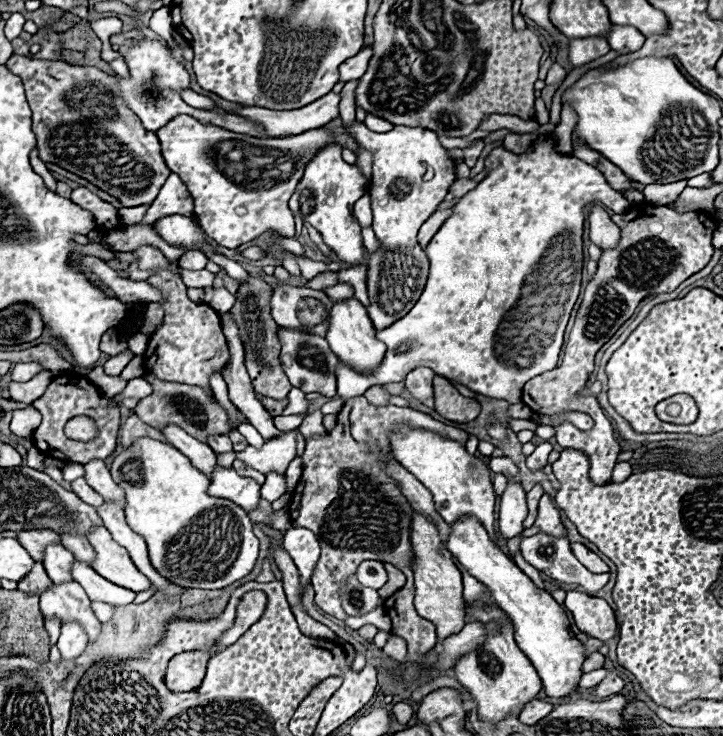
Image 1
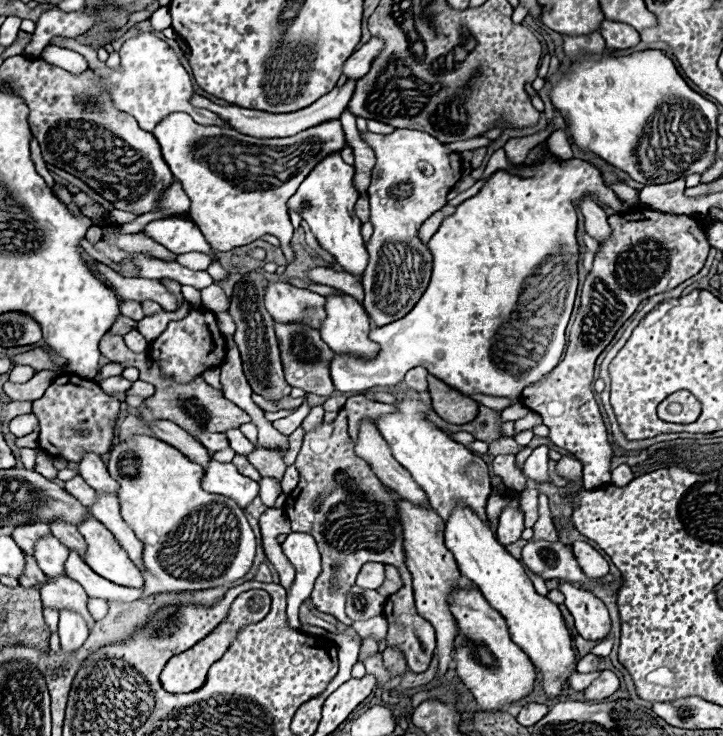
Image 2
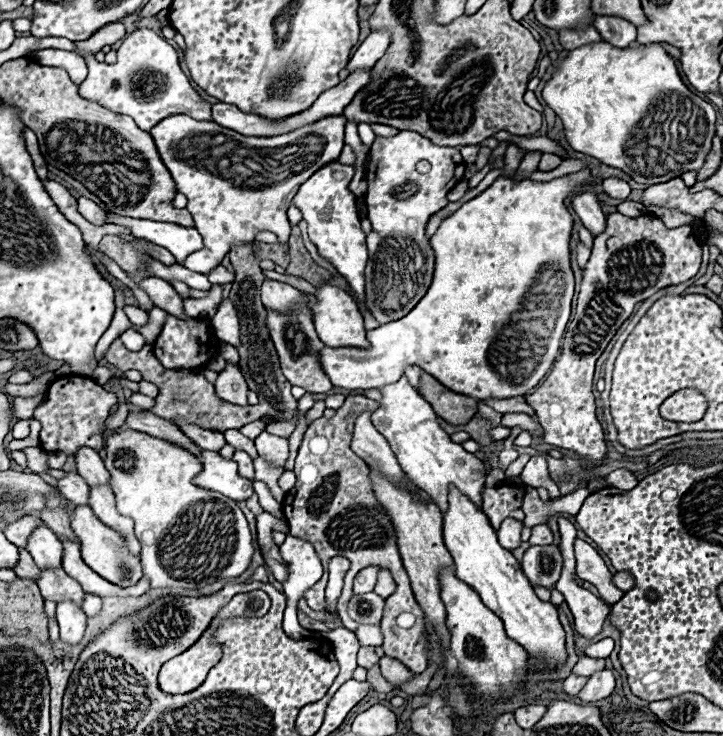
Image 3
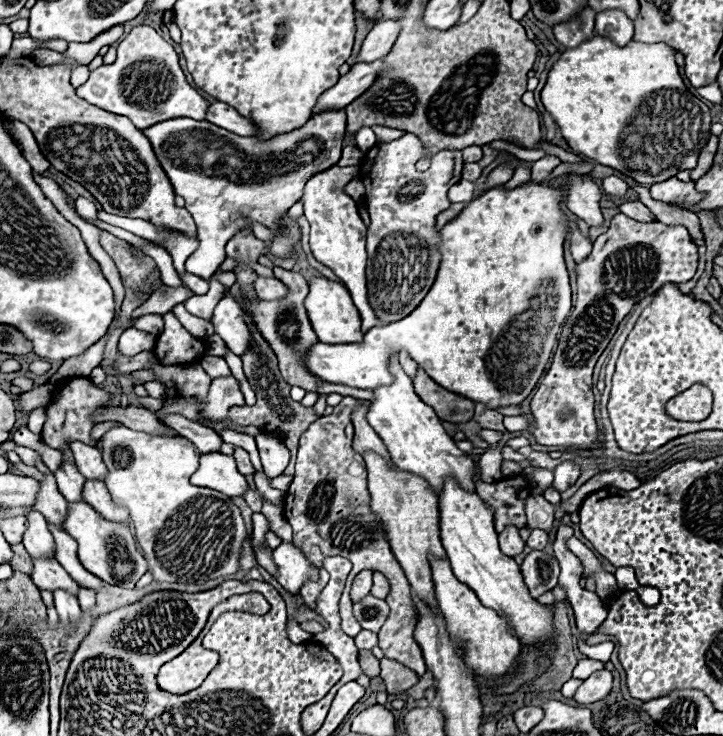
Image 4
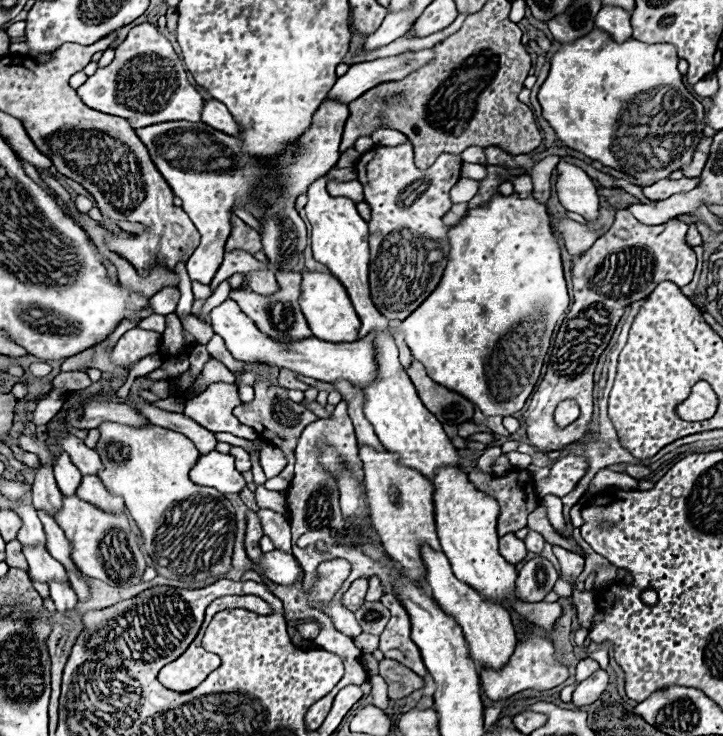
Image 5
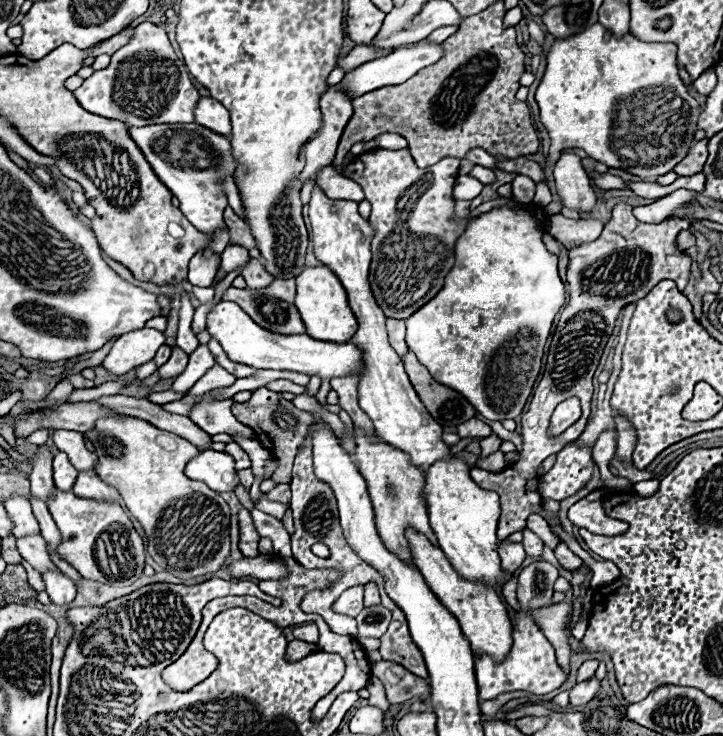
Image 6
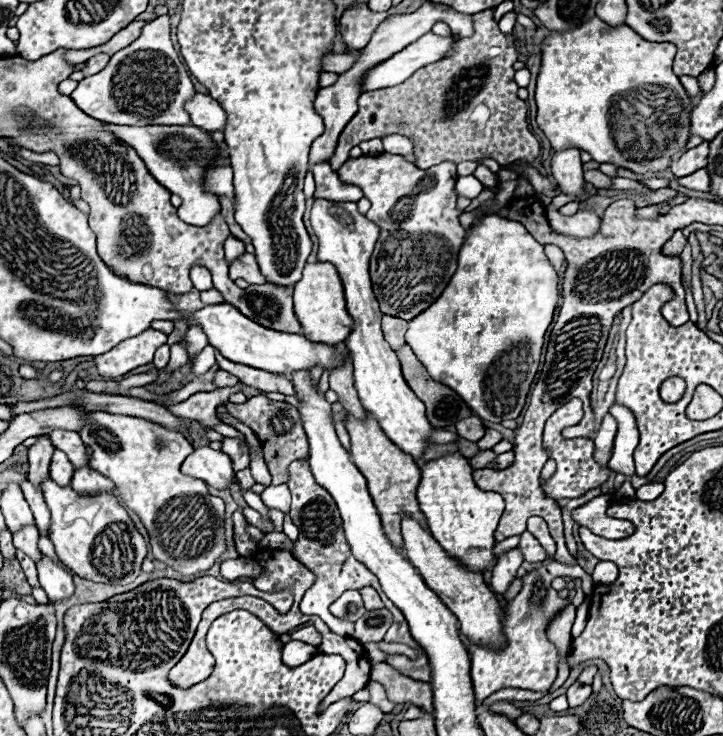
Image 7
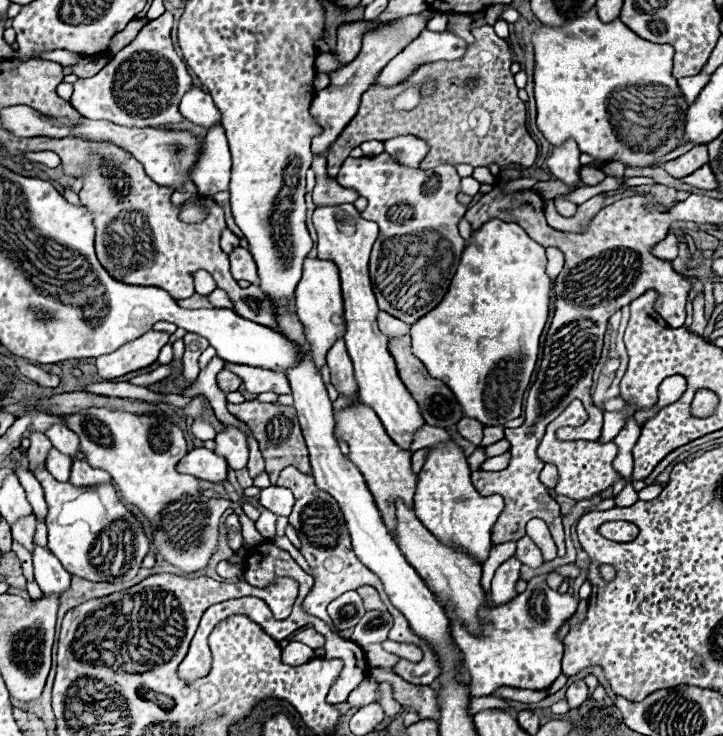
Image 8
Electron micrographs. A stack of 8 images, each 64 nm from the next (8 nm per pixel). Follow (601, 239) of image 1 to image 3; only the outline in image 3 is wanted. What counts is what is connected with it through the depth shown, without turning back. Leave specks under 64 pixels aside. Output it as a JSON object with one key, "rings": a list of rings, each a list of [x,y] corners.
{"rings":[[[582,188],[582,192],[578,192],[572,198],[572,208],[576,210],[576,214],[580,216],[580,220],[584,222],[584,226],[594,234],[602,234],[606,230],[606,216],[600,208],[600,202],[596,198],[596,190],[594,188]]]}

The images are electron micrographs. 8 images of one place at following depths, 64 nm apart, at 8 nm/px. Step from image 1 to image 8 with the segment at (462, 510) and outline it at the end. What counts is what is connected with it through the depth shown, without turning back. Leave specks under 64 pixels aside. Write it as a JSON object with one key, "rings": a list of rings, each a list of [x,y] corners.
{"rings":[[[354,204],[338,206],[316,206],[312,212],[312,222],[318,232],[318,258],[332,260],[340,268],[342,294],[344,294],[344,316],[346,316],[346,346],[354,362],[354,376],[358,382],[360,402],[370,406],[386,428],[386,434],[402,448],[410,450],[414,432],[424,426],[418,402],[410,396],[402,384],[396,362],[388,350],[388,338],[378,330],[378,304],[372,292],[372,282],[368,276],[368,260],[374,240],[378,238],[378,224],[364,220]]]}

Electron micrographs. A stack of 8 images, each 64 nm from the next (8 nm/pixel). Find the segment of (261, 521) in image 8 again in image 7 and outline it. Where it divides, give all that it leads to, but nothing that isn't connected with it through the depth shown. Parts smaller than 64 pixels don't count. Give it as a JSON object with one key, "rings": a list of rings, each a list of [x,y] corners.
{"rings":[[[248,490],[244,494],[244,499],[251,508],[257,510],[262,514],[262,516],[264,516],[264,518],[271,521],[270,516],[268,514],[268,509],[262,502],[259,494],[256,494],[251,490]]]}

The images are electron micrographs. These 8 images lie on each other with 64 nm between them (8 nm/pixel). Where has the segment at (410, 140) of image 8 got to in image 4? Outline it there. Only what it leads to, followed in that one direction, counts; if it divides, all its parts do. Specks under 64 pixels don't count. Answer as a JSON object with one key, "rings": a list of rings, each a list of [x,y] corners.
{"rings":[[[374,126],[372,128],[378,140],[396,140],[398,136],[402,136],[402,130],[396,128],[388,128],[388,126]]]}

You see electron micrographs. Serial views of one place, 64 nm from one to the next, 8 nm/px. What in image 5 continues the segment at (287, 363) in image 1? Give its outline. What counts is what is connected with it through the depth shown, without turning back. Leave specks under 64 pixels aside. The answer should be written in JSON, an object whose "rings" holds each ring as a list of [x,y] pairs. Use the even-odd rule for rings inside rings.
{"rings":[[[280,272],[278,284],[280,284],[280,290],[274,296],[258,296],[258,294],[246,292],[246,290],[232,290],[230,298],[236,300],[240,304],[240,308],[246,312],[246,316],[250,316],[254,320],[254,324],[276,342],[296,342],[296,340],[312,338],[314,334],[310,332],[306,318],[298,304],[300,294],[302,294],[302,274],[300,272]],[[282,368],[282,370],[280,370],[280,380],[278,380],[278,384],[282,384],[282,386],[288,388],[288,390],[308,390],[308,384],[306,384],[306,382],[300,382],[300,380],[296,378],[296,372],[292,372],[292,370],[288,370],[288,368]]]}

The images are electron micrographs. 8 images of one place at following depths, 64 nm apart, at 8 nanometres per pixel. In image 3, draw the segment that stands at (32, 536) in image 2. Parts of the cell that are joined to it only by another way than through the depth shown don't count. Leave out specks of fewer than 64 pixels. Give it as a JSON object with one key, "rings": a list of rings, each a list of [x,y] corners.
{"rings":[[[24,516],[22,520],[16,520],[12,524],[6,526],[4,534],[6,538],[16,544],[18,548],[26,548],[28,546],[28,538],[32,536],[32,532],[42,524],[40,518],[34,518],[34,516]]]}

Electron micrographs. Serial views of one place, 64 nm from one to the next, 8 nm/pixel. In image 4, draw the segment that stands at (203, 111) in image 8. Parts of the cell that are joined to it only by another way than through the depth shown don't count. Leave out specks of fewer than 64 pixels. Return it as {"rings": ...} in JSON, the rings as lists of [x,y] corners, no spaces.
{"rings":[[[224,102],[212,104],[212,108],[208,112],[208,122],[216,124],[220,128],[226,128],[234,134],[240,134],[240,136],[256,136],[256,132],[258,132],[258,126],[250,118],[240,116],[234,108],[230,108]]]}

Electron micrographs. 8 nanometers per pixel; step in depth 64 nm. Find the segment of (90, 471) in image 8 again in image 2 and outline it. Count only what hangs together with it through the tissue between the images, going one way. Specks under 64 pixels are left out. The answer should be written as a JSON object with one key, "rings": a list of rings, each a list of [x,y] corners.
{"rings":[[[98,494],[98,504],[90,506],[94,518],[98,518],[112,534],[114,538],[122,544],[122,548],[128,552],[128,556],[134,560],[134,564],[144,570],[142,564],[142,542],[134,536],[132,528],[122,520],[120,516],[120,504],[116,496],[110,494]]]}

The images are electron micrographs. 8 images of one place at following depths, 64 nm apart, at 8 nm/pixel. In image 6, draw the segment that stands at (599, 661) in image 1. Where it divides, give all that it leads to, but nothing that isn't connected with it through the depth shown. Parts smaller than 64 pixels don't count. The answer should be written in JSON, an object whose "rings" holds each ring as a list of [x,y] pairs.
{"rings":[[[586,660],[586,662],[578,668],[578,680],[588,680],[588,678],[592,678],[594,672],[596,672],[596,668],[598,668],[598,660]]]}

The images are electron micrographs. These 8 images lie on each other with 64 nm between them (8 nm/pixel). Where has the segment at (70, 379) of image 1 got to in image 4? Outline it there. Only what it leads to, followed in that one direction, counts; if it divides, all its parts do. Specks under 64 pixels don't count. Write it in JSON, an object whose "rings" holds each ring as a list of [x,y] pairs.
{"rings":[[[72,378],[70,382],[58,384],[52,394],[52,402],[46,408],[46,422],[44,422],[44,430],[42,430],[42,440],[46,442],[46,446],[56,448],[56,450],[70,448],[70,444],[76,440],[80,440],[88,446],[98,446],[98,442],[90,438],[90,432],[96,424],[94,414],[104,410],[110,404],[110,400],[112,400],[112,394],[98,388],[88,378]]]}

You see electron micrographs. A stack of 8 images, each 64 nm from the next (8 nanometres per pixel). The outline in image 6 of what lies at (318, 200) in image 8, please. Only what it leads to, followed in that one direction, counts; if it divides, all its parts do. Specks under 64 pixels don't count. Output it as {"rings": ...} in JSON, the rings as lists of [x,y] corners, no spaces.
{"rings":[[[332,165],[318,172],[315,181],[320,184],[324,194],[332,200],[354,200],[354,202],[364,200],[360,184],[342,176]]]}

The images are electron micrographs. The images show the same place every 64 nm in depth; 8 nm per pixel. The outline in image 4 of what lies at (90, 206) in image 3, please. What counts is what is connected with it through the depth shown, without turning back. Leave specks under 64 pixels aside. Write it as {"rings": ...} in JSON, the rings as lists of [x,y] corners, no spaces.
{"rings":[[[78,197],[75,200],[77,213],[86,219],[97,220],[97,208],[95,204],[84,197]]]}

